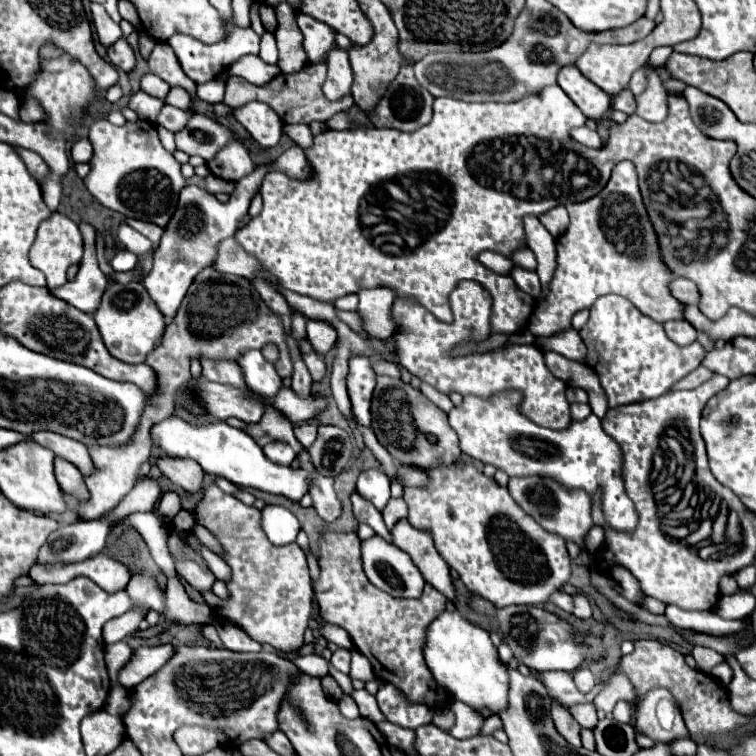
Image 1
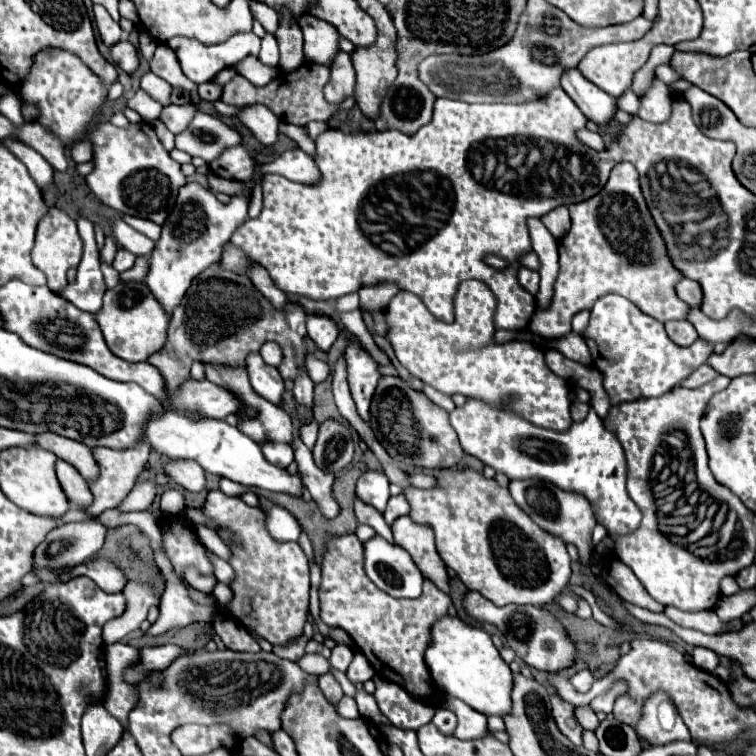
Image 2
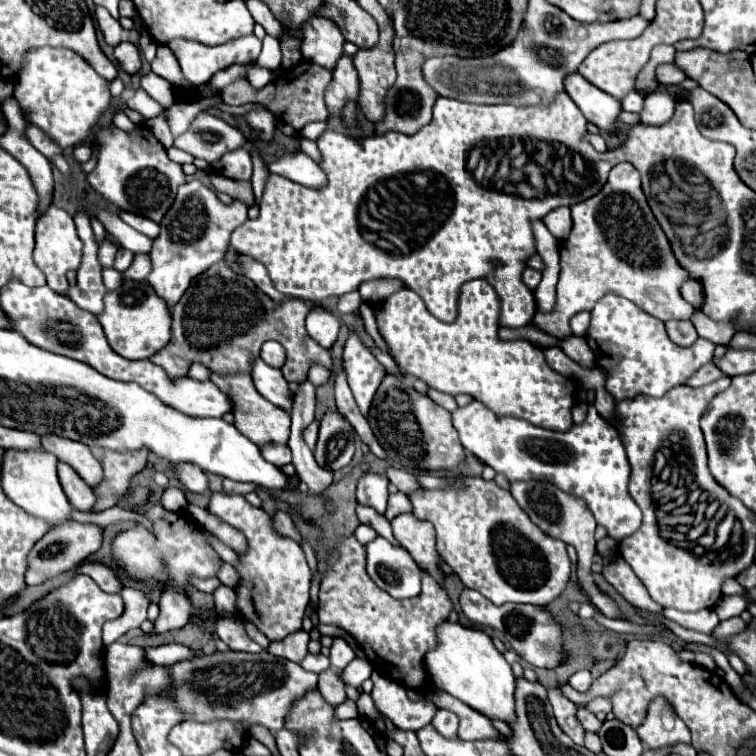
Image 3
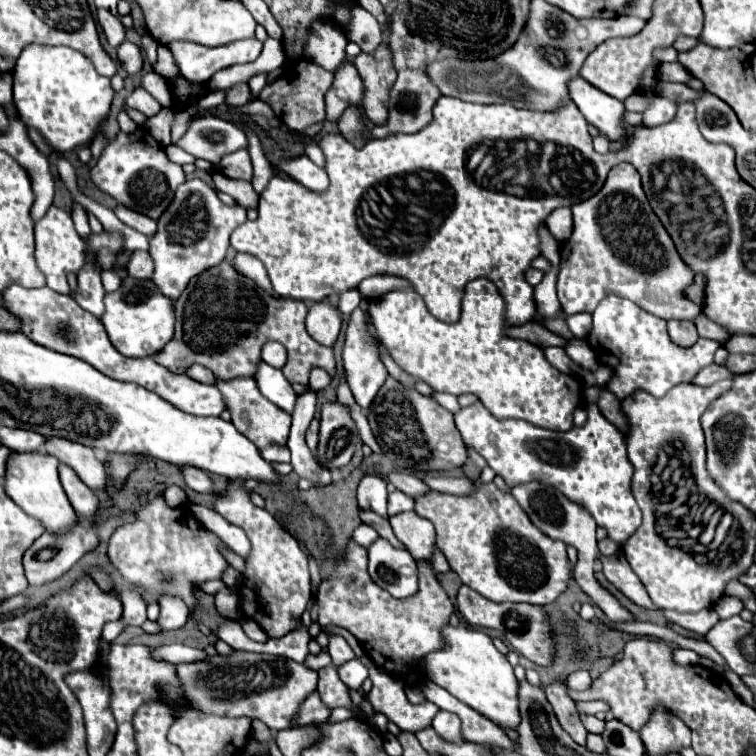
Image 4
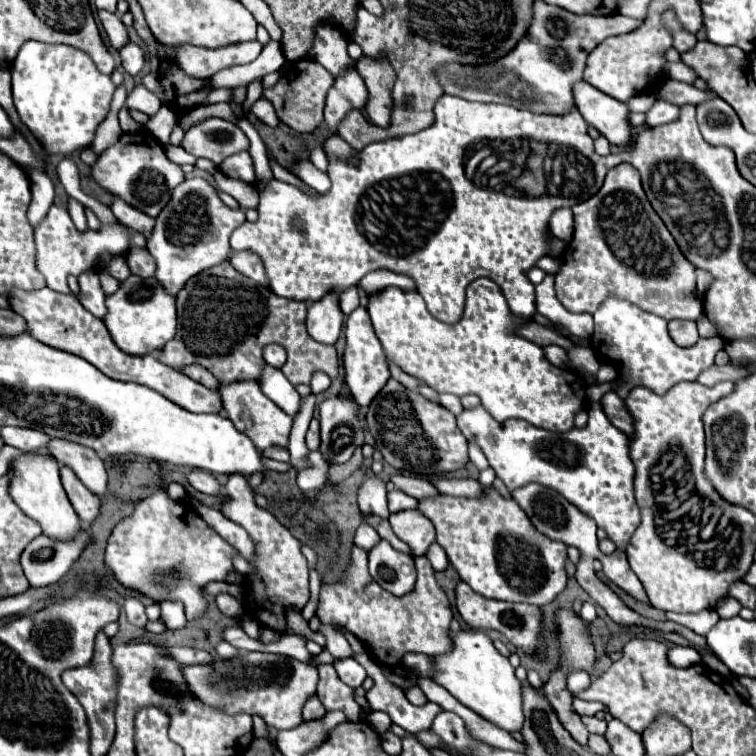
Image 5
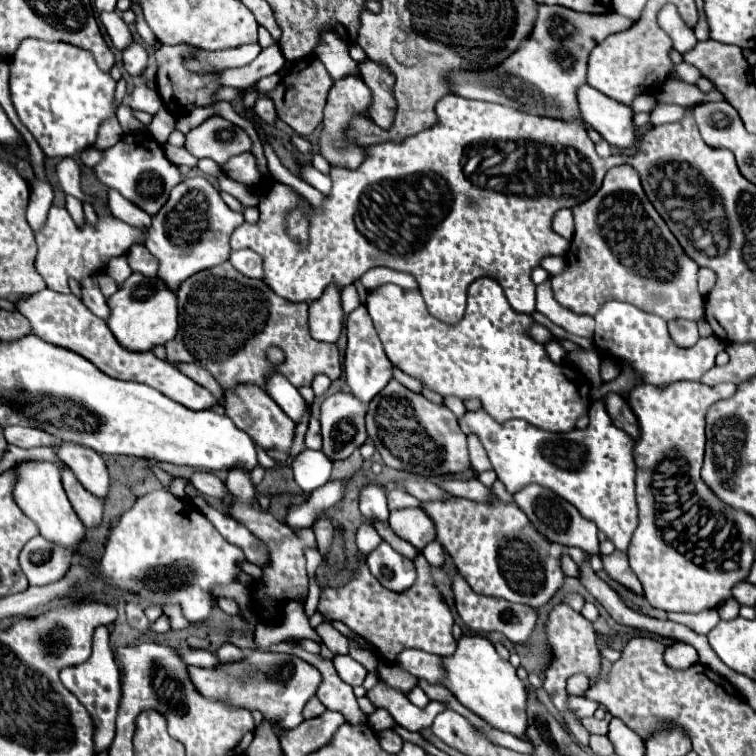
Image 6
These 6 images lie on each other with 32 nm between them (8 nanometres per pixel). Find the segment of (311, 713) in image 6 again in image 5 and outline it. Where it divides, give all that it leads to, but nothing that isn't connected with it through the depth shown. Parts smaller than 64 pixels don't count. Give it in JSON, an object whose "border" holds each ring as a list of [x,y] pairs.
{"border":[[[312,696],[312,698],[304,704],[304,710],[302,710],[304,720],[316,720],[316,718],[322,718],[324,714],[326,714],[326,708],[322,706],[322,702],[320,702],[316,696]]]}

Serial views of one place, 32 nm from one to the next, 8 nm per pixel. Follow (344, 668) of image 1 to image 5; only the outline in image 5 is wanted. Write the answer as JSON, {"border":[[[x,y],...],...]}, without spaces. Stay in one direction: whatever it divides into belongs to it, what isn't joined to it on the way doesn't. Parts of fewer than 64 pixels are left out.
{"border":[[[320,624],[320,630],[318,632],[326,638],[326,648],[330,650],[330,654],[334,658],[348,658],[348,656],[352,656],[352,648],[350,648],[348,640],[334,626]]]}

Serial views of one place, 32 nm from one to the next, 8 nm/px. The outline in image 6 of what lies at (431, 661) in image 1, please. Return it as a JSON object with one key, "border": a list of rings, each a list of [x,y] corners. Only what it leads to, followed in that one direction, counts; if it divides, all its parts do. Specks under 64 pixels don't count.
{"border":[[[480,634],[462,636],[458,640],[456,652],[444,660],[446,660],[444,666],[448,672],[444,686],[454,694],[454,698],[462,706],[472,710],[476,716],[480,716],[496,730],[502,730],[520,738],[526,736],[526,726],[528,726],[526,684],[516,676],[516,668],[508,660],[502,660],[498,656],[490,640],[486,640]]]}

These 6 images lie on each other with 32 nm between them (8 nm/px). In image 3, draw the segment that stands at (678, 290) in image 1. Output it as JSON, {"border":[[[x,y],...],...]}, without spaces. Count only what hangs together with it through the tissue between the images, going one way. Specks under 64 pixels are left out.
{"border":[[[688,280],[684,286],[682,286],[682,298],[688,300],[690,304],[694,304],[696,308],[702,306],[702,284],[696,282],[696,280]]]}

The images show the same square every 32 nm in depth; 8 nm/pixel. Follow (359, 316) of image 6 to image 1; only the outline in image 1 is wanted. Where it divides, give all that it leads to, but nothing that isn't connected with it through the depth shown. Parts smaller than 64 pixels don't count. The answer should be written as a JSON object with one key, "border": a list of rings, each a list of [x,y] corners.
{"border":[[[358,354],[350,358],[350,372],[346,382],[358,422],[370,426],[370,400],[376,386],[376,372],[372,368],[370,358],[362,358]]]}

